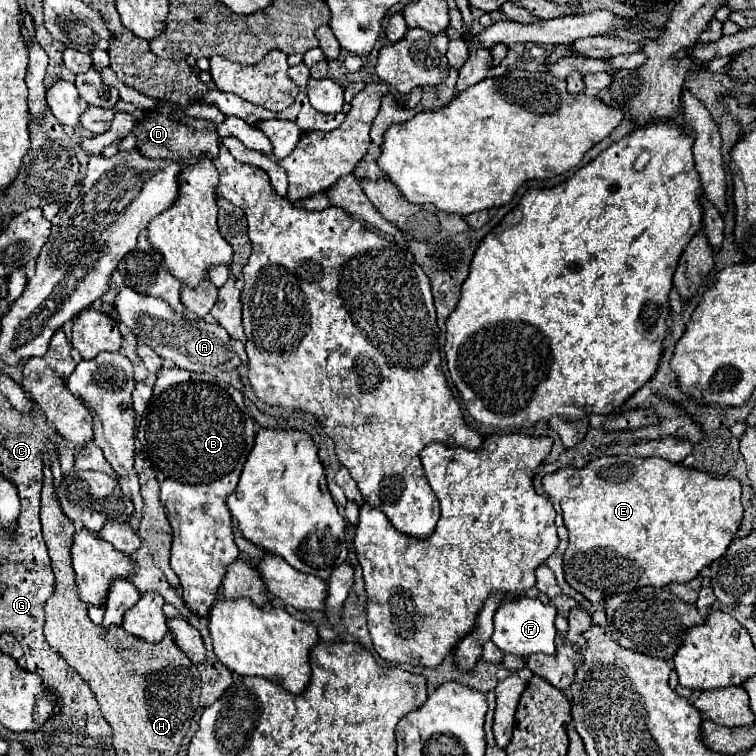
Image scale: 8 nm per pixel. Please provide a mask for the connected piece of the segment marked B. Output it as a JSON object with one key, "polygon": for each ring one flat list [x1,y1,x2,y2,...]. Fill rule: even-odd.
{"polygon":[[161,368,157,372,157,382,153,386,153,398,137,426,137,440,145,452,151,468,161,484,161,502,165,514,173,526,173,546,171,546,171,568,179,576,183,588,183,600,187,608,205,618,219,594,219,586,225,578,227,566,239,558,239,548,233,542,231,514,227,508,227,498,237,488,247,454,255,440,255,422,243,402,243,394,229,384,217,382,211,374,195,374,181,368]]}

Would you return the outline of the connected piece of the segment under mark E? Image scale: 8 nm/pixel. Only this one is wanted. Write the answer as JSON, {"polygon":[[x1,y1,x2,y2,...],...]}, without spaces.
{"polygon":[[609,456,609,458,595,458,589,464,585,464,583,468,573,468,573,466,565,466,559,468,551,474,543,476,543,490,551,496,557,498,561,502,561,510,563,510,563,522,565,528,569,532,569,546,563,554,563,570,565,570,565,580,567,584,581,592,593,606,601,604,607,596,613,594,621,594,621,592,631,592,635,588,641,586,667,586,673,582,687,582,691,578,695,578,705,566,709,566,713,560,717,560,719,556,725,554,727,546,731,544,731,540,735,538,735,532,741,524,743,518,743,506,741,506,741,484,733,478,711,478,709,474,703,474,695,468,685,468,681,464,671,464,663,458,633,458,633,456]]}

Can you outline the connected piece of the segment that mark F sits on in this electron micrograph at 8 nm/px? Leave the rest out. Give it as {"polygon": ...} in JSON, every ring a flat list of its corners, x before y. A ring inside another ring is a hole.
{"polygon":[[519,596,515,600,507,600,499,606,495,612,495,632,493,632,493,644,501,648,507,654,517,654,517,656,531,656,531,654,555,654,555,618,557,610,555,606,543,604,539,598,529,598,529,596]]}

